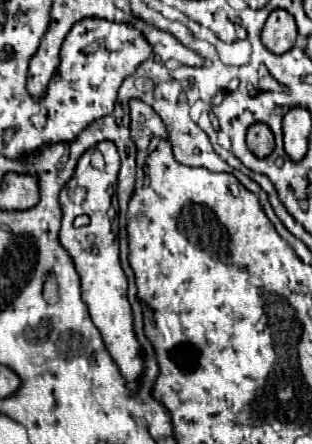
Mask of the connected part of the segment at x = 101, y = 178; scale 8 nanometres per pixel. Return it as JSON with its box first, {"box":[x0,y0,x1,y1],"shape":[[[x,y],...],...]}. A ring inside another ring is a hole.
{"box":[59,141,143,391],"shape":[[[101,141],[101,143],[97,143],[97,149],[105,157],[105,169],[99,171],[99,169],[91,167],[89,151],[83,153],[77,167],[75,167],[75,173],[73,173],[71,181],[59,193],[59,203],[61,203],[61,211],[63,211],[59,241],[75,263],[75,269],[81,277],[83,301],[89,307],[89,313],[91,313],[91,319],[93,319],[95,327],[103,335],[107,351],[111,353],[113,361],[119,365],[119,369],[121,369],[121,373],[127,381],[127,387],[131,391],[135,391],[137,379],[143,373],[143,359],[141,359],[141,353],[139,353],[139,343],[137,343],[135,333],[133,333],[133,315],[131,315],[131,305],[127,301],[127,279],[125,279],[125,273],[119,265],[117,229],[113,227],[113,219],[109,217],[109,209],[113,205],[109,189],[113,189],[117,185],[119,155],[117,155],[117,149],[115,149],[113,141]],[[71,185],[83,187],[87,191],[87,197],[81,205],[75,205],[69,199],[67,191],[71,189]],[[77,215],[87,215],[91,219],[89,225],[79,227],[79,229],[73,227],[73,221],[75,221]]]}

